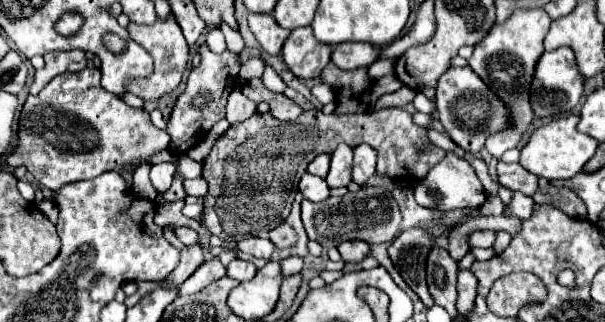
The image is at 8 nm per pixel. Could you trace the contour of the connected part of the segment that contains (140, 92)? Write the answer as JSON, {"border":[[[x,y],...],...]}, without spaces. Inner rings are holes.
{"border":[[[170,17],[168,21],[160,21],[158,19],[156,25],[136,25],[136,23],[130,23],[128,25],[128,33],[130,33],[130,39],[134,39],[150,55],[154,55],[154,75],[144,79],[144,81],[134,81],[130,85],[130,91],[134,95],[138,95],[142,101],[158,101],[164,95],[172,93],[180,85],[184,67],[188,63],[188,43],[186,43],[186,39],[182,35],[182,29],[178,27],[176,19],[174,17]]]}

